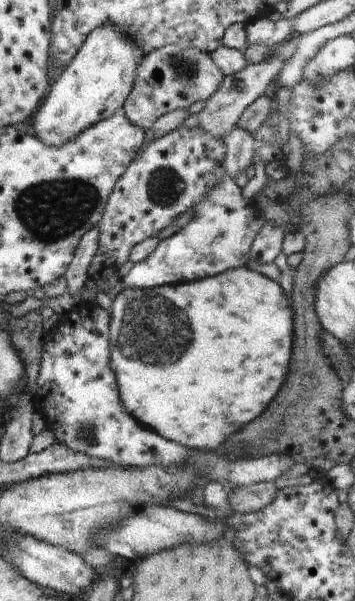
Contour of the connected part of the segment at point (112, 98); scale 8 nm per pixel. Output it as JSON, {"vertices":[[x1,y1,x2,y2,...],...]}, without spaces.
{"vertices":[[103,25,91,31,39,105,32,125,36,137,44,145,60,148,68,141,74,141,86,128,121,111,132,91,142,55,140,46,112,25]]}

